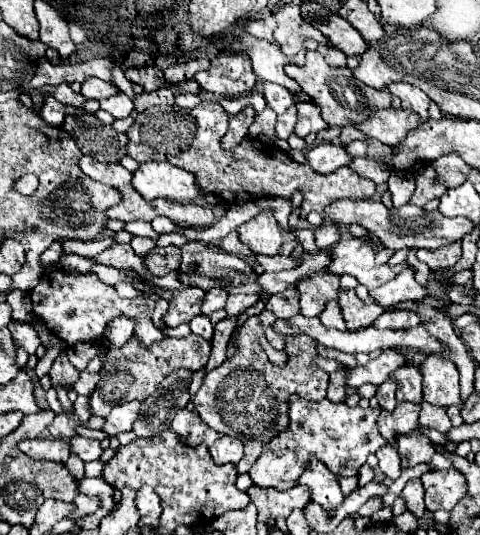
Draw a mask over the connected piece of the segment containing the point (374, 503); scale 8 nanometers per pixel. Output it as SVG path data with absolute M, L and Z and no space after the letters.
M378 494L378 496L374 496L374 498L370 498L362 508L360 508L360 514L354 514L354 518L356 516L366 516L366 518L370 518L374 512L378 512L380 508L384 508L384 502L382 502L382 496Z

